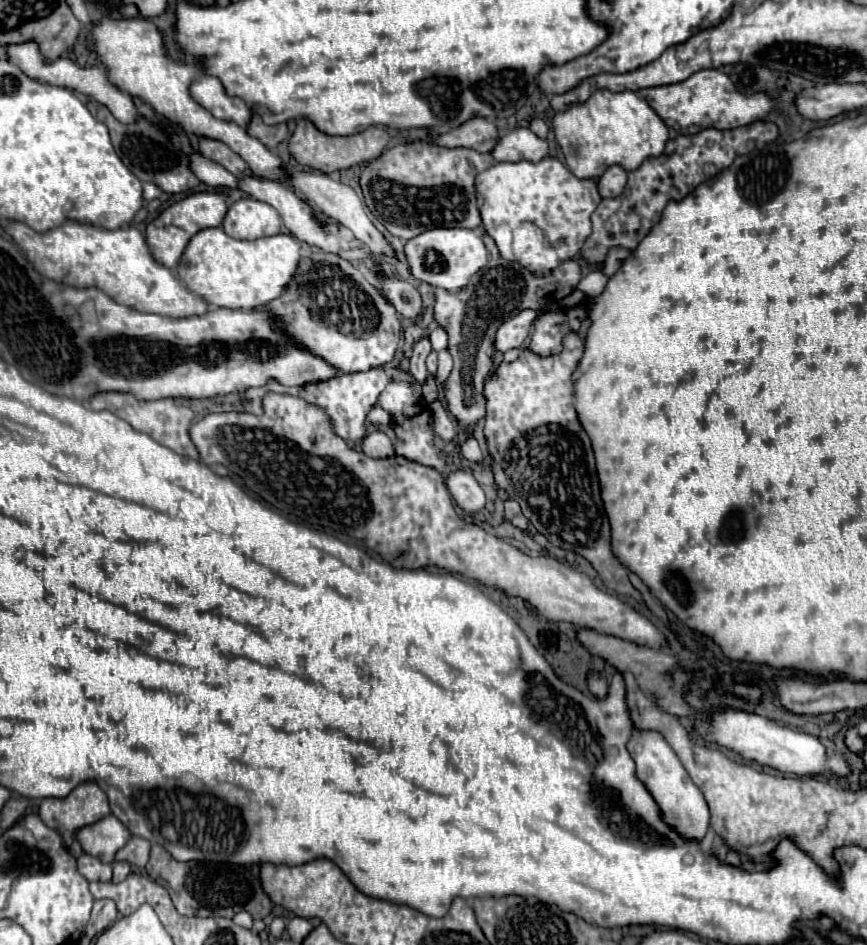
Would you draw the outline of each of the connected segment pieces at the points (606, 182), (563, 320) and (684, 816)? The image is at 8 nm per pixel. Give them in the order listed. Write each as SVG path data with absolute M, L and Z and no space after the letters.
M613 165L601 175L601 179L599 179L599 193L605 199L617 197L617 195L621 195L625 183L627 183L627 171L623 167L619 167L619 165Z
M575 305L559 311L545 311L533 323L529 351L539 357L553 357L563 351L563 339L571 331L579 331L581 321L587 319L587 305Z
M633 727L631 739L627 743L627 749L637 765L637 777L645 783L653 799L663 811L663 821L677 829L687 839L703 839L707 825L709 825L709 809L703 799L703 793L693 785L689 773L681 765L679 757L671 749L671 745L665 741L663 733L651 731L651 729L637 729Z

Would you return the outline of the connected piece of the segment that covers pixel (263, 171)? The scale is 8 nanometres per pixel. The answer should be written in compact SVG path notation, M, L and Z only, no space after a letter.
M103 17L99 23L93 25L91 39L93 39L93 51L97 53L99 63L103 63L103 67L107 69L109 81L117 85L121 91L149 103L159 115L163 115L169 123L181 127L185 133L193 133L197 137L207 137L225 143L245 159L245 163L249 165L255 177L289 185L291 173L279 155L269 151L259 139L251 137L239 125L215 119L205 107L201 107L191 97L189 87L193 83L195 71L203 69L201 61L195 61L195 65L183 65L167 59L161 33L151 21L139 17L137 19Z

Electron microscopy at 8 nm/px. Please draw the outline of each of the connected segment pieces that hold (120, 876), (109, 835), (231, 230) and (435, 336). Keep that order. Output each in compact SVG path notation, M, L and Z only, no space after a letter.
M125 861L113 863L113 879L111 879L111 883L121 883L121 881L125 881L127 875L129 875L129 871L131 871L131 865L125 865Z
M109 815L81 829L77 839L85 853L97 857L105 865L111 865L115 861L115 853L131 839L131 831L115 815Z
M241 199L229 207L223 229L233 239L253 241L281 233L281 217L263 201Z
M442 327L436 328L429 336L432 349L439 352L447 348L448 346L448 335Z

